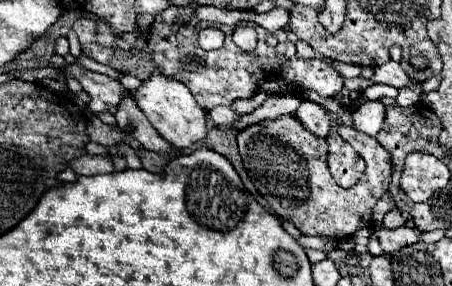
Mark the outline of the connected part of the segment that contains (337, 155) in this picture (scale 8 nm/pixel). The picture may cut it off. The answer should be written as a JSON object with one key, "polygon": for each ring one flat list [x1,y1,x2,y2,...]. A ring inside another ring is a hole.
{"polygon":[[337,123,331,125,331,133,329,133,327,141,329,141,327,161,329,161,331,175,335,177,335,181,341,187,353,187,365,171,365,163,363,163,361,155,339,137]]}

